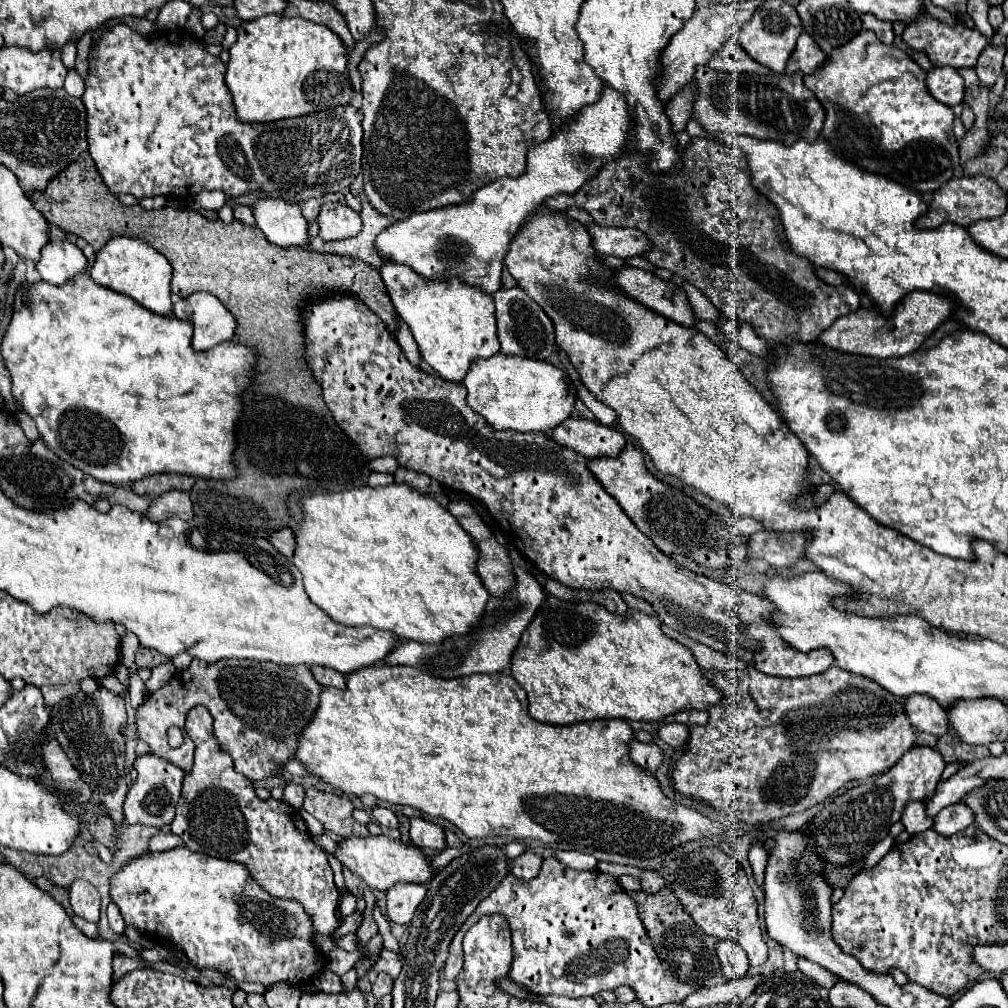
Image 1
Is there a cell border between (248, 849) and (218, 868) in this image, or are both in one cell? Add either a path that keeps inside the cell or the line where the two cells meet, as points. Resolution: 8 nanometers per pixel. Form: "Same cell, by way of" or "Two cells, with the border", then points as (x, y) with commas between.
Two cells, with the border (185, 846), (190, 851), (205, 853), (210, 857), (244, 865), (248, 869), (250, 877), (268, 895), (275, 897)

